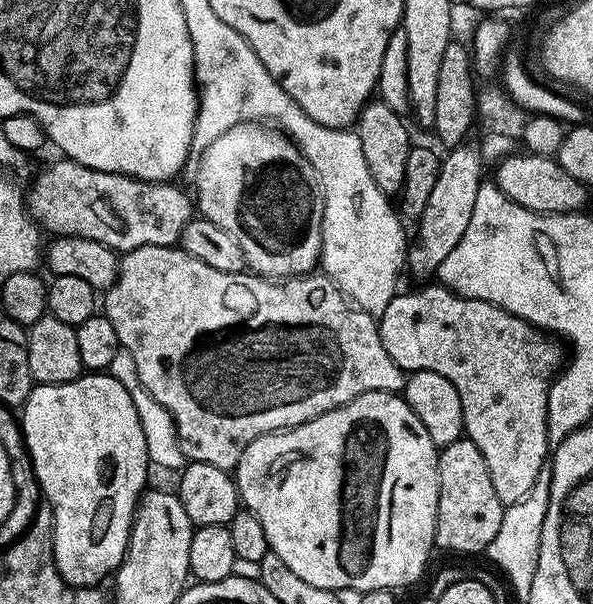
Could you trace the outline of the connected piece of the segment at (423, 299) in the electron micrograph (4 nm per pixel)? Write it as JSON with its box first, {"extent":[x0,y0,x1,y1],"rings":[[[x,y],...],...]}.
{"extent":[378,288,564,508],"rings":[[[422,288],[403,296],[391,295],[385,310],[380,313],[378,333],[390,357],[403,372],[415,371],[414,360],[430,360],[429,371],[444,374],[457,386],[461,394],[465,435],[484,454],[496,496],[507,508],[525,500],[534,491],[539,485],[542,468],[545,464],[547,467],[550,454],[547,404],[550,386],[564,364],[564,352],[562,356],[562,348],[554,341],[557,339],[553,335],[535,328],[519,316],[511,316],[497,304],[467,296],[457,296],[446,288]]]}

